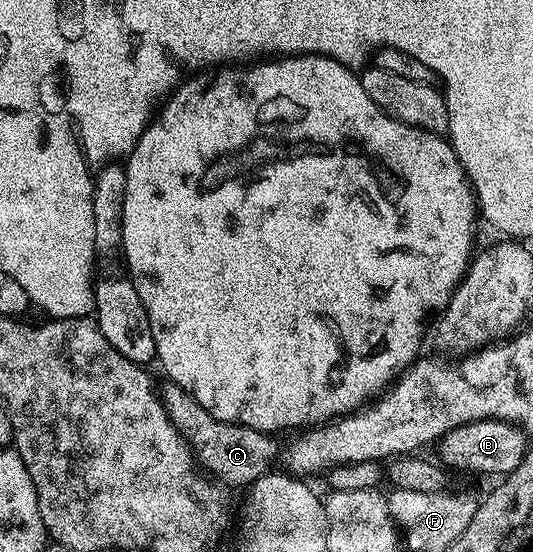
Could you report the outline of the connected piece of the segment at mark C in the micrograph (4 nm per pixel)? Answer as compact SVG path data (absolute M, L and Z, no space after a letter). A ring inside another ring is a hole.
M166 383L163 389L161 386L160 400L166 406L170 422L178 428L179 436L196 458L197 464L211 478L217 479L223 486L248 487L256 478L267 472L266 460L270 457L271 441L267 434L252 427L217 421L215 417L208 415L208 411L204 411L204 407L200 407L200 403L196 403L196 399L192 399L192 395L188 395L179 385L173 383Z

